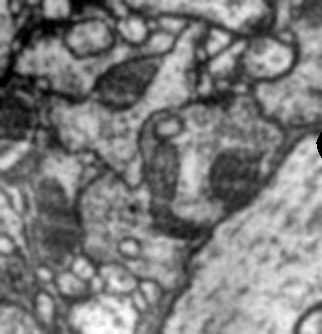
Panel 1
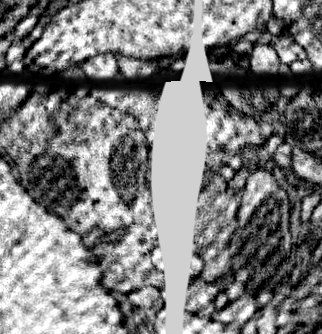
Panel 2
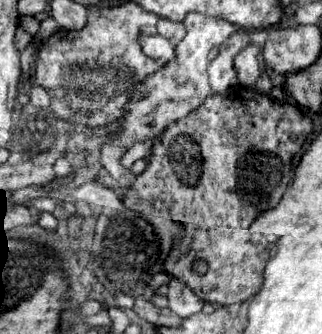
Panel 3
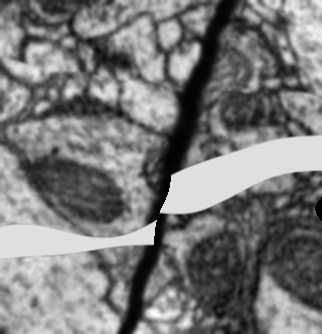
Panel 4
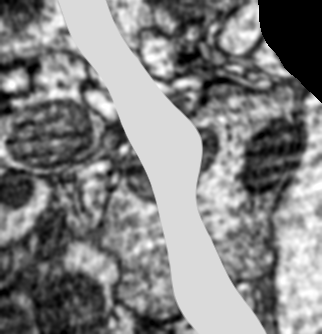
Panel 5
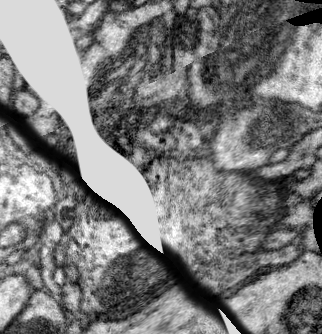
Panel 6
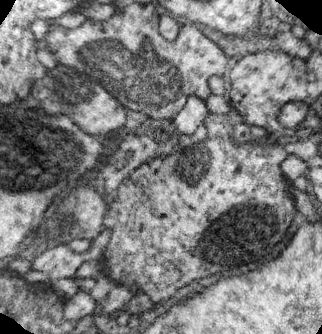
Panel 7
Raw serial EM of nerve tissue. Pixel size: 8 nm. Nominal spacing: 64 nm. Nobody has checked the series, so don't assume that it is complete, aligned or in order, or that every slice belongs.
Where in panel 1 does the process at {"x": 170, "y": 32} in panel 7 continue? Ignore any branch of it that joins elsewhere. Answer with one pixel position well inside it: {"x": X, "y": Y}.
{"x": 57, "y": 9}

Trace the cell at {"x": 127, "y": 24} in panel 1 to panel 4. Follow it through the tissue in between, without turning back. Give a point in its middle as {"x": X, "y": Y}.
{"x": 189, "y": 54}

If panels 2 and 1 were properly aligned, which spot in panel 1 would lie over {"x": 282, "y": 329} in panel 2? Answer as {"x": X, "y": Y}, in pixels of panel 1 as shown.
{"x": 32, "y": 310}

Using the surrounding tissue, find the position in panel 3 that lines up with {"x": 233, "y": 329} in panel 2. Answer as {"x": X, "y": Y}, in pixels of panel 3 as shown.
{"x": 148, "y": 325}

